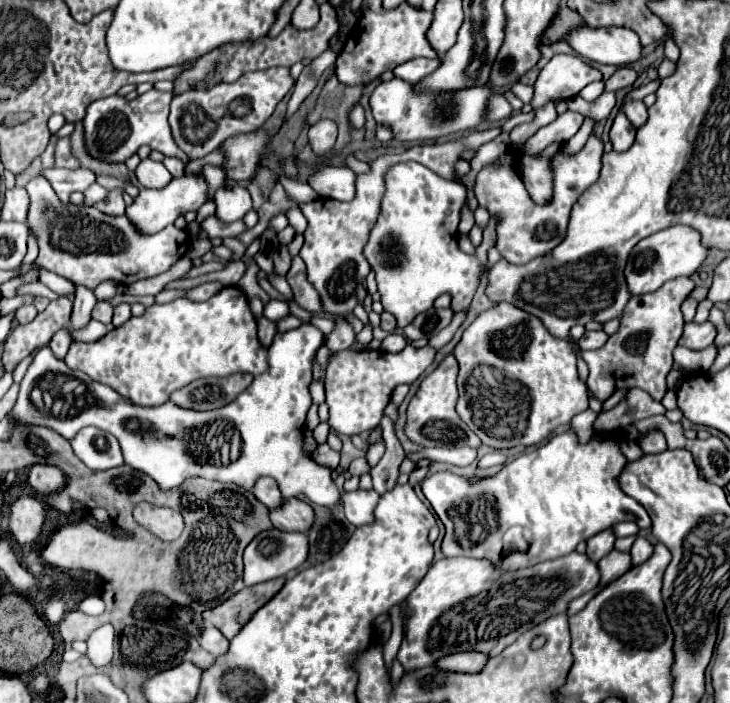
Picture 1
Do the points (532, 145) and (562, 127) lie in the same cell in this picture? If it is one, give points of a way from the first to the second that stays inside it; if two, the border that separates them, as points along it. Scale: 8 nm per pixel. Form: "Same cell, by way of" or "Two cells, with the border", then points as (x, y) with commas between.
Same cell, by way of (547, 136)

